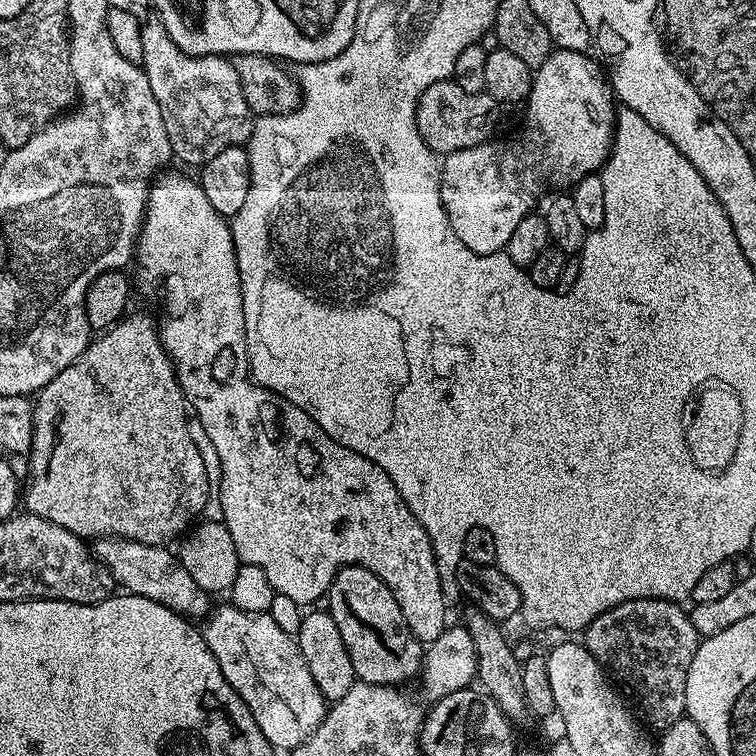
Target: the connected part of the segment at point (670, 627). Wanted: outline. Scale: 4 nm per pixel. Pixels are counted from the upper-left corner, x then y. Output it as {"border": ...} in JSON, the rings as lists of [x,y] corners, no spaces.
{"border":[[[627,600],[598,614],[582,633],[584,647],[594,654],[601,668],[611,673],[617,681],[620,679],[632,691],[633,698],[644,711],[643,719],[648,719],[657,730],[669,728],[674,726],[674,722],[685,719],[686,674],[690,674],[690,662],[694,662],[694,654],[702,639],[691,615],[680,608],[683,607],[675,600]]]}

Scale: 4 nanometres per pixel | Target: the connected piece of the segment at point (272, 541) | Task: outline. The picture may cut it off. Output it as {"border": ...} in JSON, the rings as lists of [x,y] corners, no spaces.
{"border":[[[161,171],[148,189],[148,204],[144,207],[144,224],[140,228],[140,236],[136,239],[135,268],[137,267],[136,272],[146,287],[160,288],[160,300],[164,303],[165,314],[168,315],[158,324],[160,341],[164,344],[166,354],[176,366],[176,377],[180,383],[180,389],[184,391],[185,401],[190,405],[195,419],[196,416],[200,419],[200,428],[204,431],[205,438],[212,443],[213,450],[216,451],[216,460],[220,463],[220,512],[224,515],[220,516],[234,540],[237,558],[241,565],[248,566],[249,564],[249,569],[262,570],[269,579],[275,594],[286,595],[291,601],[307,606],[327,593],[338,569],[346,564],[357,564],[370,570],[392,591],[394,602],[398,602],[402,610],[402,618],[406,618],[406,626],[410,626],[415,636],[421,638],[441,636],[445,627],[442,623],[440,624],[440,595],[443,592],[445,595],[446,586],[444,590],[444,584],[440,581],[442,579],[440,566],[434,558],[434,550],[430,546],[430,538],[426,530],[422,530],[418,518],[410,514],[410,506],[406,506],[402,494],[396,489],[392,479],[378,466],[374,466],[370,458],[362,458],[362,454],[334,442],[334,438],[330,438],[330,434],[326,434],[322,426],[318,426],[318,422],[314,422],[314,418],[306,414],[304,407],[291,404],[289,400],[284,400],[275,392],[270,392],[253,381],[248,366],[248,347],[244,337],[244,307],[240,293],[240,275],[236,265],[229,221],[220,216],[218,210],[214,210],[214,206],[210,206],[210,201],[207,200],[200,183],[193,177],[191,180],[188,176],[179,176],[178,173],[172,171]]]}

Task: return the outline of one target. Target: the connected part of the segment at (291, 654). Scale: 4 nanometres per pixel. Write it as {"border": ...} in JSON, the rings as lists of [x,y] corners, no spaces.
{"border":[[[217,605],[205,619],[202,633],[223,676],[246,702],[262,734],[273,749],[288,752],[297,748],[321,724],[328,704],[302,658],[295,637],[280,629],[272,613],[249,612]]]}

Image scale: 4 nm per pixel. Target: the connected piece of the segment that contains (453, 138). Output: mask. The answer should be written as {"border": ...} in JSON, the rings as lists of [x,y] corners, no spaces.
{"border":[[[443,80],[430,86],[416,103],[418,134],[434,154],[447,154],[454,150],[466,150],[493,139],[492,131],[500,120],[501,105],[487,92],[469,94],[455,80]]]}

